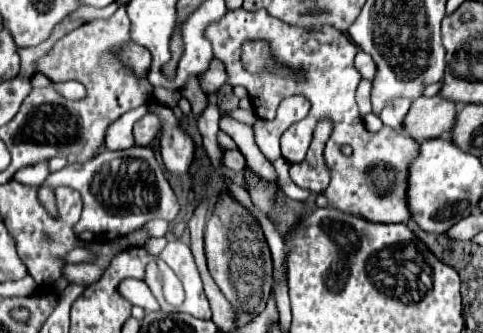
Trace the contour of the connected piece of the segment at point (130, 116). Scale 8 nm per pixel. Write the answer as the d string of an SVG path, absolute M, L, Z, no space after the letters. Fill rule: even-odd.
M143 104L139 108L133 108L133 110L125 112L119 120L115 120L107 128L107 134L105 134L105 146L107 146L107 150L125 150L125 148L131 148L135 144L131 128L145 114L149 114L149 106Z

